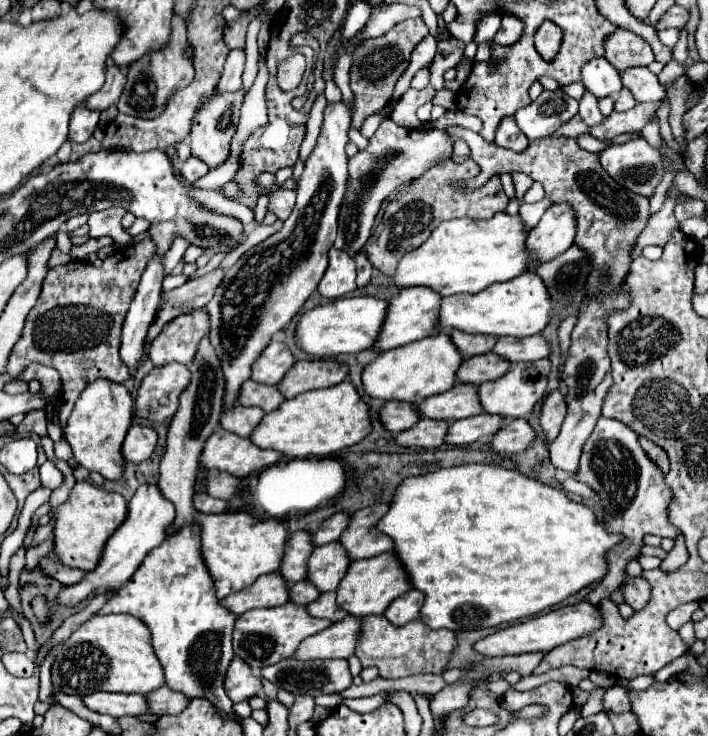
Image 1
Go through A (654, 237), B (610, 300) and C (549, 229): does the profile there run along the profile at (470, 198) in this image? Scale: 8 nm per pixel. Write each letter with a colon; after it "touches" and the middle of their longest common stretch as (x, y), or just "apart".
A: apart
B: touches (472, 177)
C: apart

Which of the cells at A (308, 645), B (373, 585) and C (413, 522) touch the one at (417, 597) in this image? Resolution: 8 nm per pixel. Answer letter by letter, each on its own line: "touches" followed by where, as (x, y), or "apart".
A: apart
B: touches (395, 598)
C: touches (423, 600)

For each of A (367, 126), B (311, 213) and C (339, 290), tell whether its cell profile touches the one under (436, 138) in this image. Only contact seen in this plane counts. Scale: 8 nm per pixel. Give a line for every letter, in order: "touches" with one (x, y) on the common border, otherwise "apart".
A: touches (378, 127)
B: touches (343, 201)
C: touches (344, 251)

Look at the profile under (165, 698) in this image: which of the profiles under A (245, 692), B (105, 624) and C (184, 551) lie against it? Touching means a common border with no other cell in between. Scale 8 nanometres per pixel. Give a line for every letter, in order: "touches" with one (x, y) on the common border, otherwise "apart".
A: apart
B: touches (155, 690)
C: touches (178, 691)

